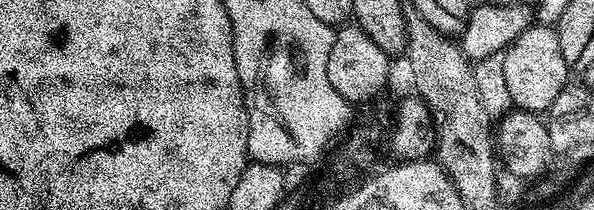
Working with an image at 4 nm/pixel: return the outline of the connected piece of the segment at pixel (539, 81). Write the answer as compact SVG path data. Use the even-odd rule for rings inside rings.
M544 26L548 28L530 27L523 27L521 34L510 43L509 48L501 57L501 60L503 60L502 64L500 64L500 70L507 82L513 107L523 112L542 114L550 109L552 102L556 102L556 98L562 93L563 88L567 87L566 75L571 75L572 69L564 62L564 54L560 54L560 38L554 28L550 26Z

